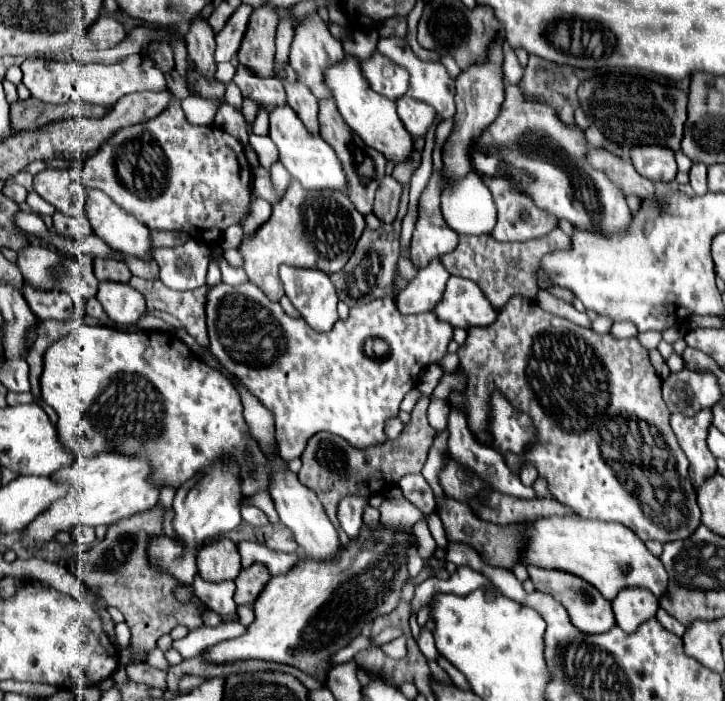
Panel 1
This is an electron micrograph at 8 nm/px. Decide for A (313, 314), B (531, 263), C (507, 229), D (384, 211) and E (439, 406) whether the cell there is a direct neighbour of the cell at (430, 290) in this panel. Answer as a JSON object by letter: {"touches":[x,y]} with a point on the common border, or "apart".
{"A":"apart","B":{"touches":[445,266]},"C":"apart","D":"apart","E":"apart"}

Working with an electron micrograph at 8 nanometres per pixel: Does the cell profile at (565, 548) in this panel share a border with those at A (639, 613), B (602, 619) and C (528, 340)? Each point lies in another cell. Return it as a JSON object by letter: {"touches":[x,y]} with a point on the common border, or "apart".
{"A":{"touches":[635,586]},"B":{"touches":[573,574]},"C":{"touches":[611,521]}}

